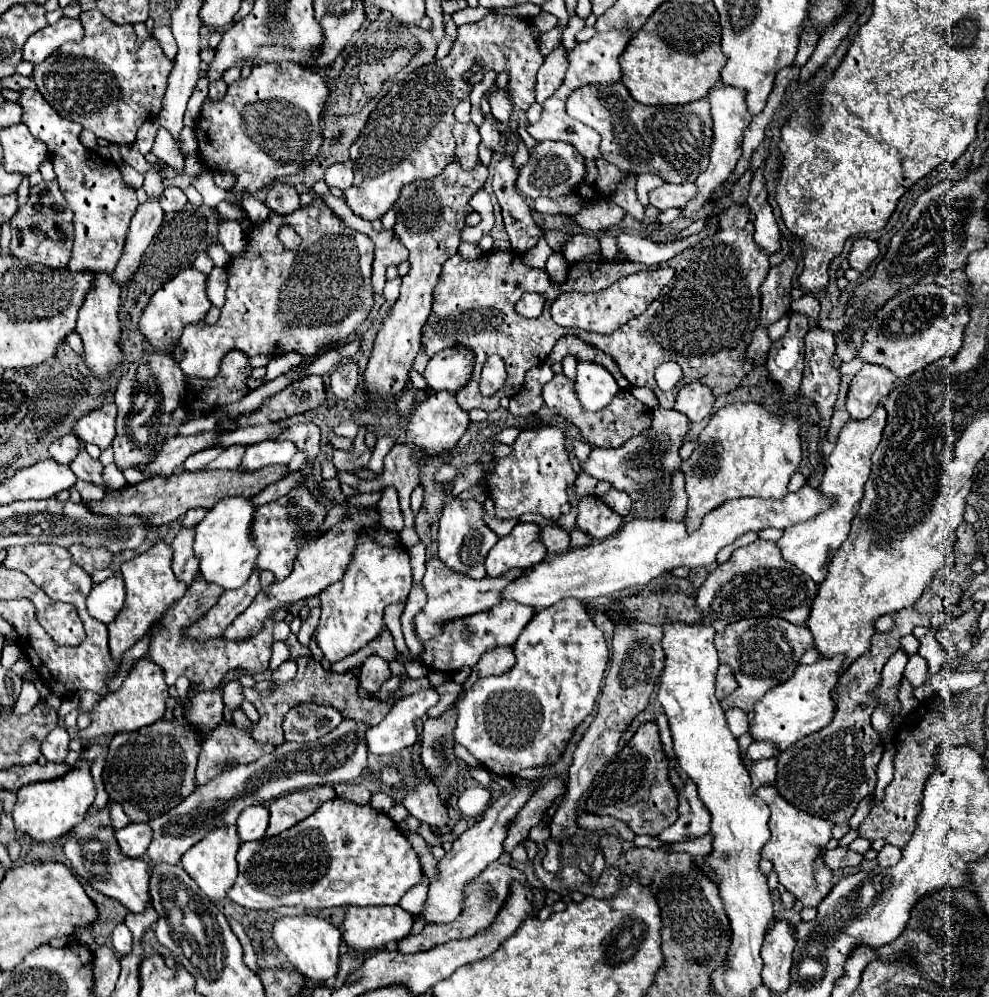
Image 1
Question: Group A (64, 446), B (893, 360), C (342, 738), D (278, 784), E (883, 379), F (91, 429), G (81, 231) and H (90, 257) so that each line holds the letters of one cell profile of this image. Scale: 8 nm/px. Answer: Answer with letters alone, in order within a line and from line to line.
A
B
C D
E
F
G H

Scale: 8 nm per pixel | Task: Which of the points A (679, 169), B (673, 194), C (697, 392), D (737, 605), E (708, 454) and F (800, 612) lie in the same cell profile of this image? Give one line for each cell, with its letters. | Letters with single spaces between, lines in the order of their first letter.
A
B
C
D F
E

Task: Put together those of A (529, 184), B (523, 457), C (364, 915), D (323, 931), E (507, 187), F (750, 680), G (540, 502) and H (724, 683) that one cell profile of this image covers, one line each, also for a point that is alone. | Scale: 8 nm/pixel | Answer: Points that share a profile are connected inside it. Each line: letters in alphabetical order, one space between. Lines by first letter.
A
B G
C
D
E
F
H

